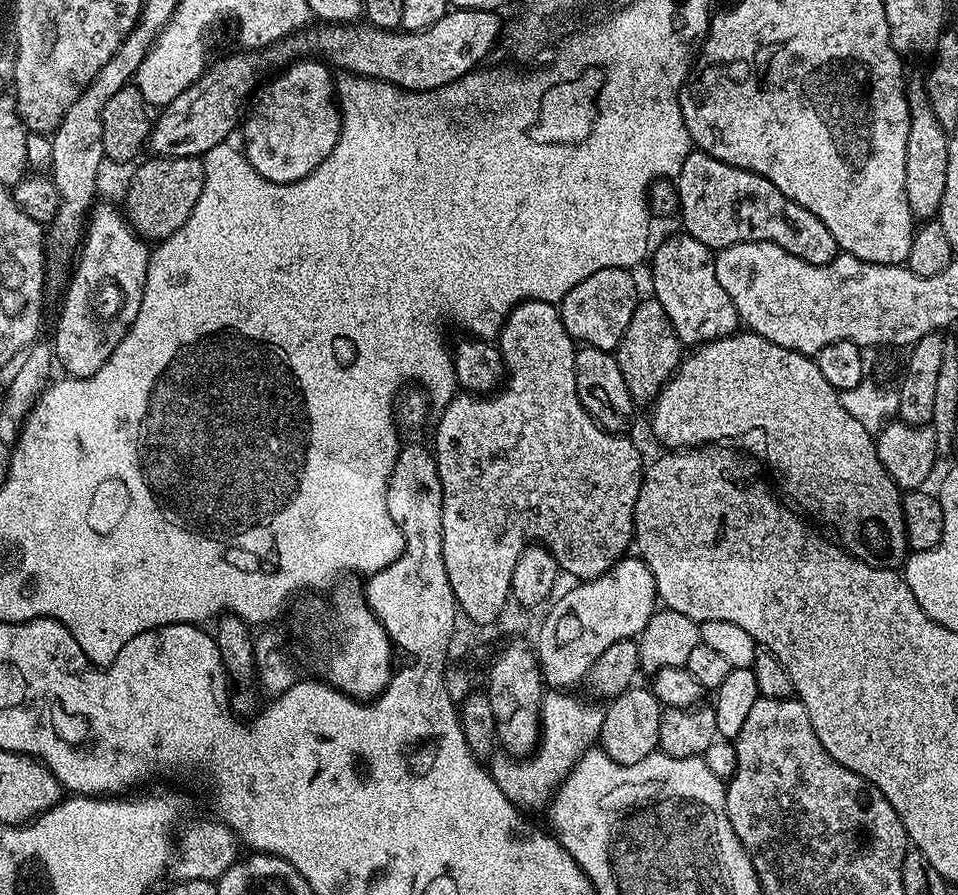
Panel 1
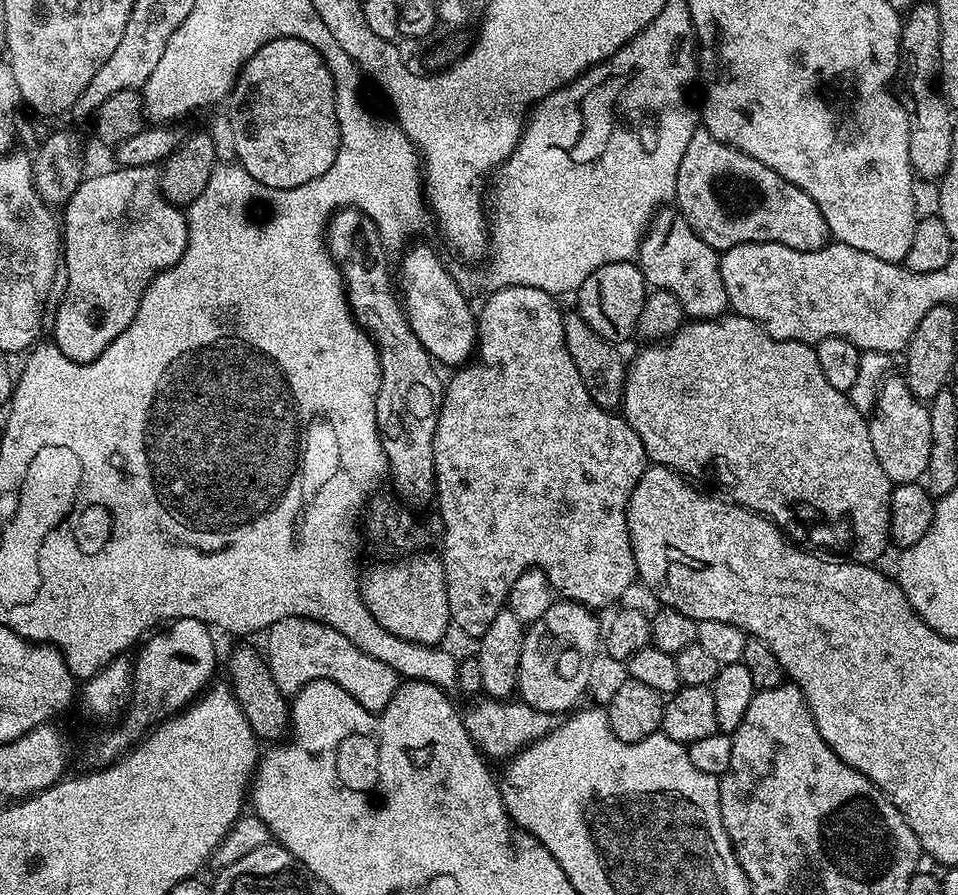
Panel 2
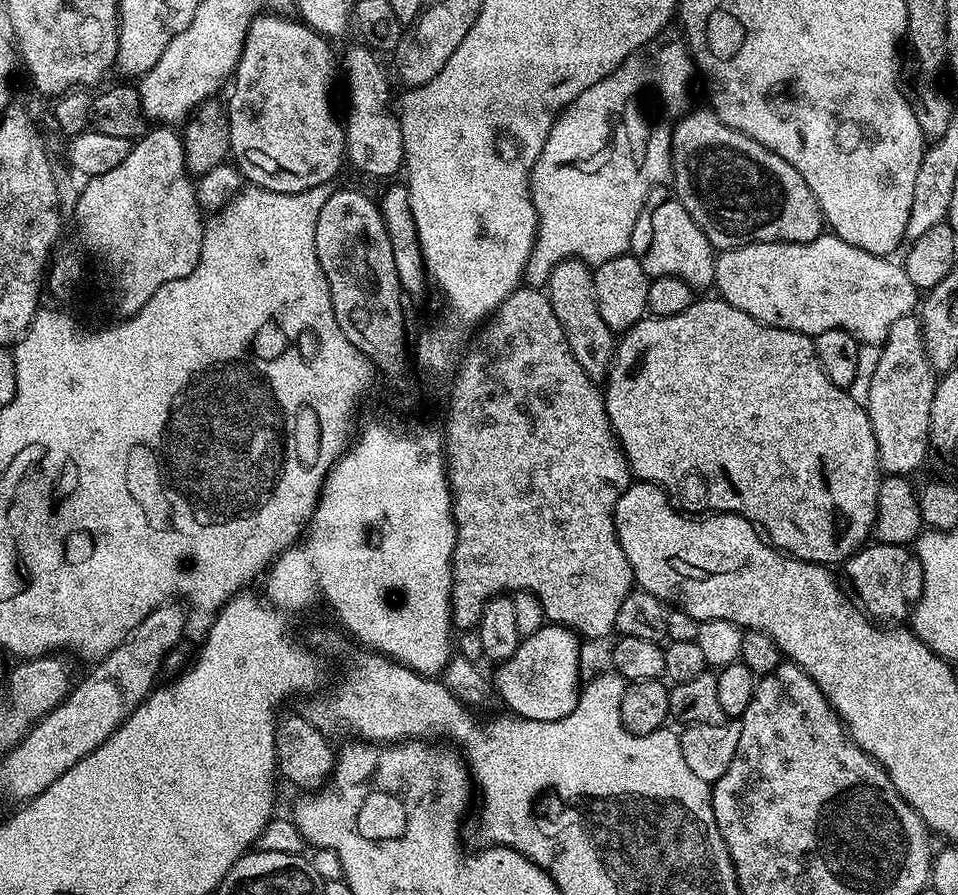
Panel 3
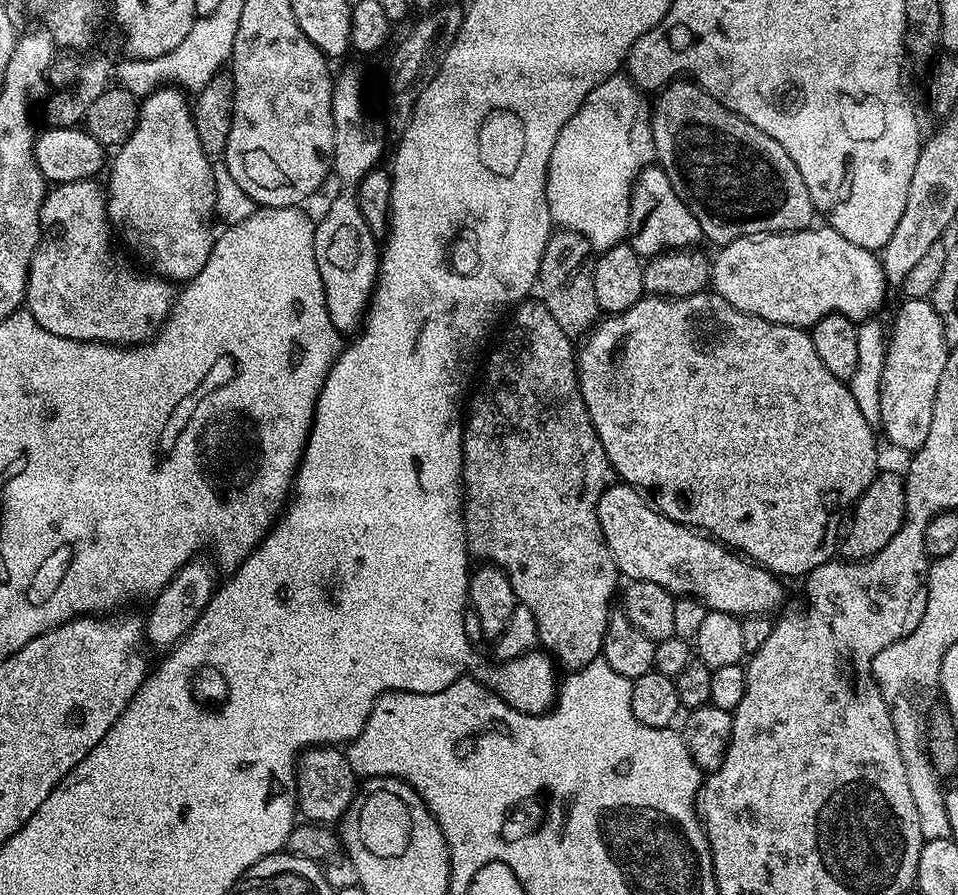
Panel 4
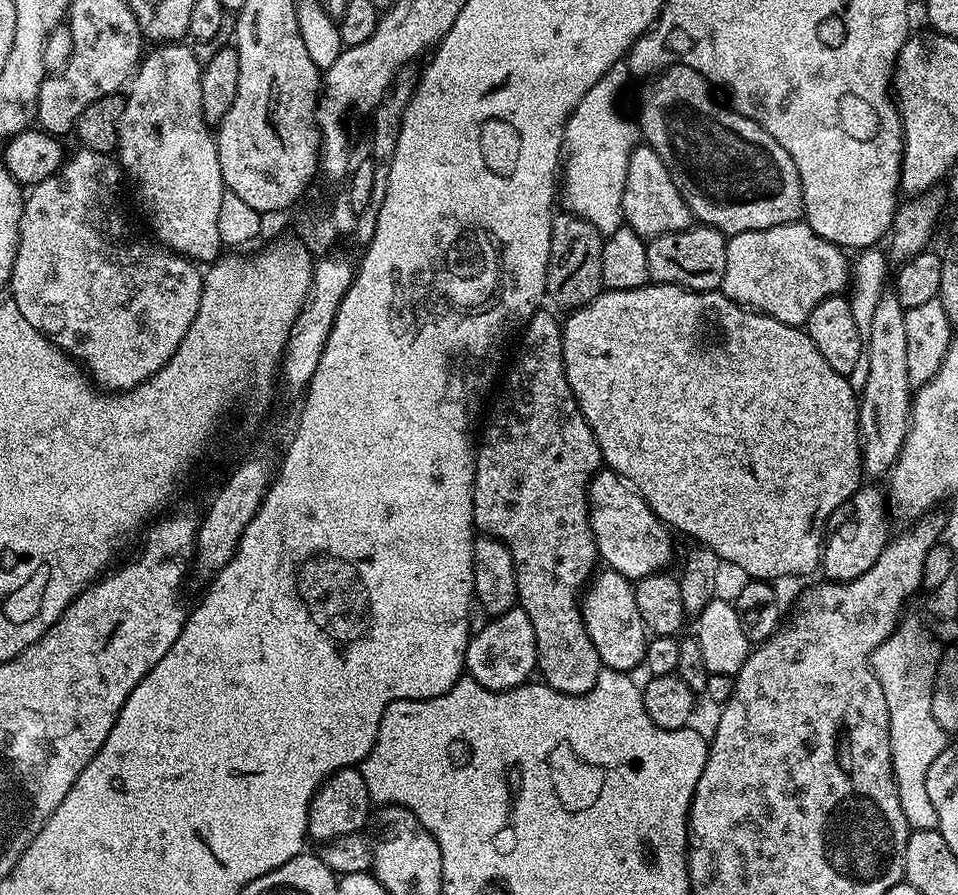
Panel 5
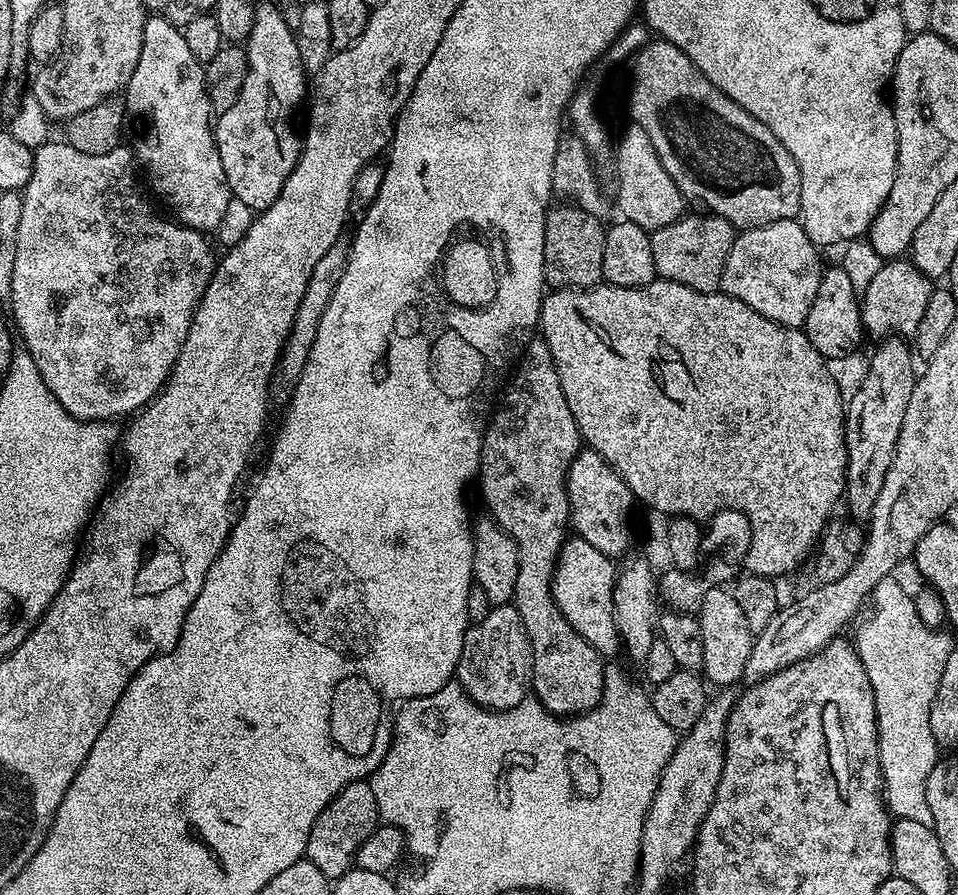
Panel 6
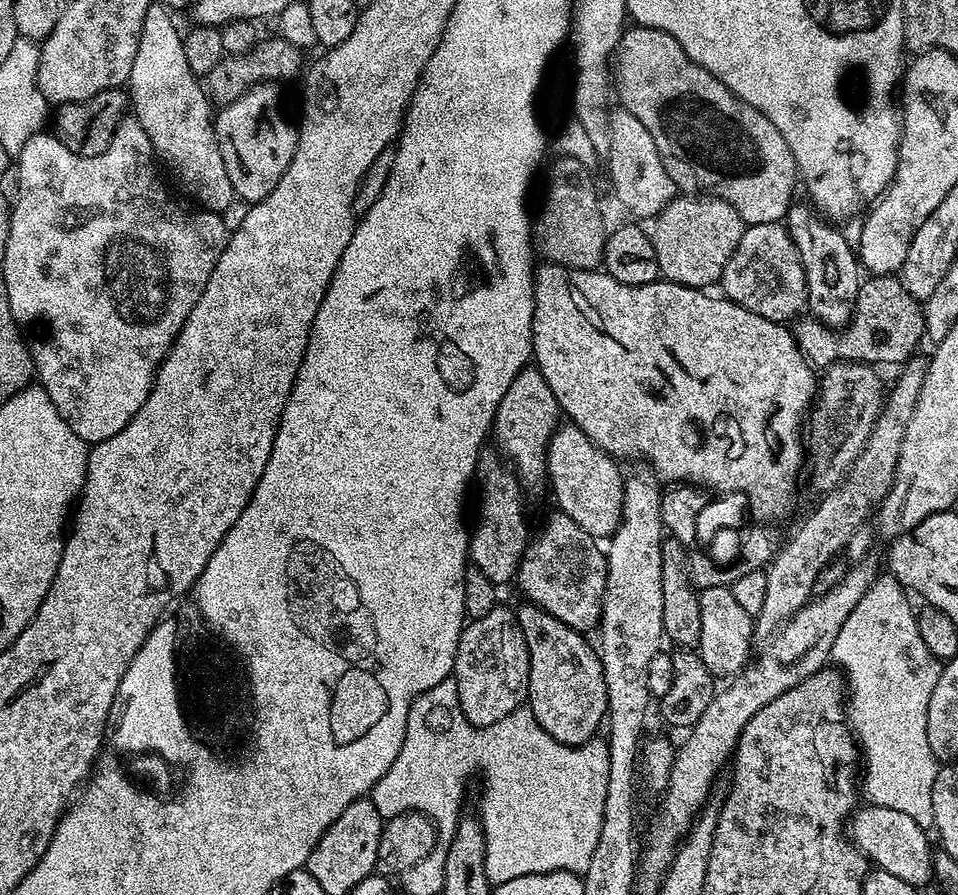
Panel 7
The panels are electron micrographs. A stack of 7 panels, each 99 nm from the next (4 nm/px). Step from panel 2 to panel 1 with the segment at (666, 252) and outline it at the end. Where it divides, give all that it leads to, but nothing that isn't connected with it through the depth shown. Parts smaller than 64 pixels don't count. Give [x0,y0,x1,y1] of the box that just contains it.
[651,235,741,346]

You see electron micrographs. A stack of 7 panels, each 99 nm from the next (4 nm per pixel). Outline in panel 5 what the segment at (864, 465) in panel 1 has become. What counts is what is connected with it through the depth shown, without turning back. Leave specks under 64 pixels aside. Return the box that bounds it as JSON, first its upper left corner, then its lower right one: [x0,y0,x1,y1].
[562,284,862,582]

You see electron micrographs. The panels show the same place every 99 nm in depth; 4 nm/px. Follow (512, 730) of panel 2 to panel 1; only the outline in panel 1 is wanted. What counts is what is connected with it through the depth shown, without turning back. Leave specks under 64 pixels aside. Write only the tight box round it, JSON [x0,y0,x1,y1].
[490,690,605,814]

